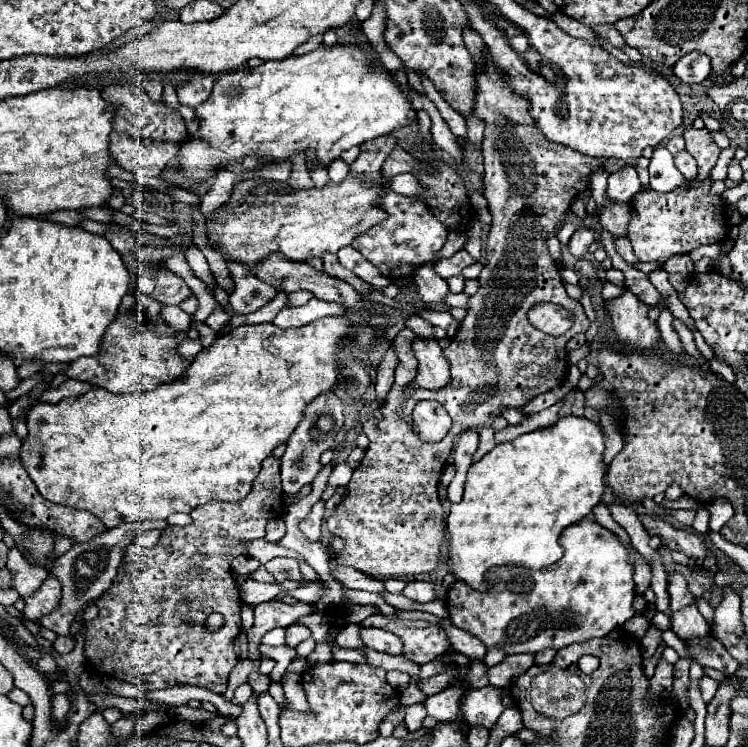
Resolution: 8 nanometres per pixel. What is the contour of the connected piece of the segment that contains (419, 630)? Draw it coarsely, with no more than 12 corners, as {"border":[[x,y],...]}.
{"border":[[380,613],[362,627],[394,631],[404,656],[424,665],[448,649],[444,629],[428,621],[388,621]]}

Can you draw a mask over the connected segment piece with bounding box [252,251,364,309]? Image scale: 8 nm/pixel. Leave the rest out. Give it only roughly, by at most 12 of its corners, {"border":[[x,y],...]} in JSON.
{"border":[[270,253],[254,263],[260,281],[312,291],[318,299],[362,309],[356,289],[304,261]]}

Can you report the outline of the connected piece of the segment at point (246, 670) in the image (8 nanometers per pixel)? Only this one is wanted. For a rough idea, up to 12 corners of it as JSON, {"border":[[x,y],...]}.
{"border":[[240,659],[230,673],[228,689],[224,699],[232,699],[240,683],[248,681],[248,675],[256,665],[258,659]]}

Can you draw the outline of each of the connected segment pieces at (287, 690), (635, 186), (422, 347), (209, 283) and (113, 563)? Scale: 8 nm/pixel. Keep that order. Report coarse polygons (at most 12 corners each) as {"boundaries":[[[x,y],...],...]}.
{"boundaries":[[[298,673],[282,677],[290,709],[308,709]],[[632,165],[610,173],[608,197],[632,201],[642,189]],[[436,339],[414,343],[418,375],[412,385],[444,389],[450,363]],[[196,245],[184,255],[192,271],[206,283],[216,287],[208,261]],[[166,521],[124,523],[74,543],[52,573],[62,601],[40,625],[70,635],[76,611],[110,589],[128,545]]]}

